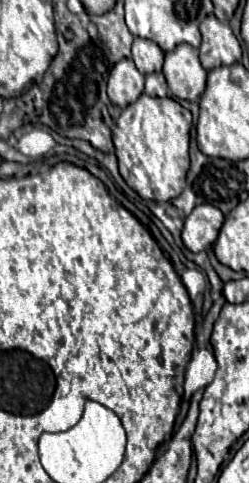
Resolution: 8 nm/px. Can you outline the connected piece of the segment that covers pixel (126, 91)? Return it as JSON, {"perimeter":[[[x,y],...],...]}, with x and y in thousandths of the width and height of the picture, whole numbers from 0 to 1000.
{"perimeter":[[[486,122],[438,155],[430,168],[430,197],[454,217],[510,222],[574,193],[582,159],[550,147],[526,122]]]}

